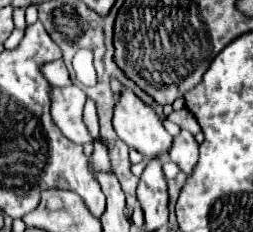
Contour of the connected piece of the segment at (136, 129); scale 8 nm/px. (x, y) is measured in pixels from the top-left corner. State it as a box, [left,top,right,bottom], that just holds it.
[114,89,172,161]

